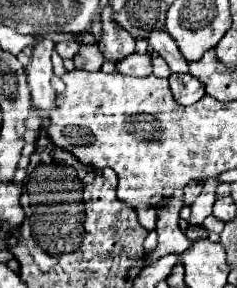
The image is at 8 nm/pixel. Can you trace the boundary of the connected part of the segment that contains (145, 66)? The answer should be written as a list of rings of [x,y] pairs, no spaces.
[[[133,53],[131,57],[125,57],[123,61],[119,61],[117,71],[119,71],[119,73],[123,73],[123,75],[149,77],[149,75],[153,73],[151,57],[147,57],[147,55],[139,55],[139,53]]]

